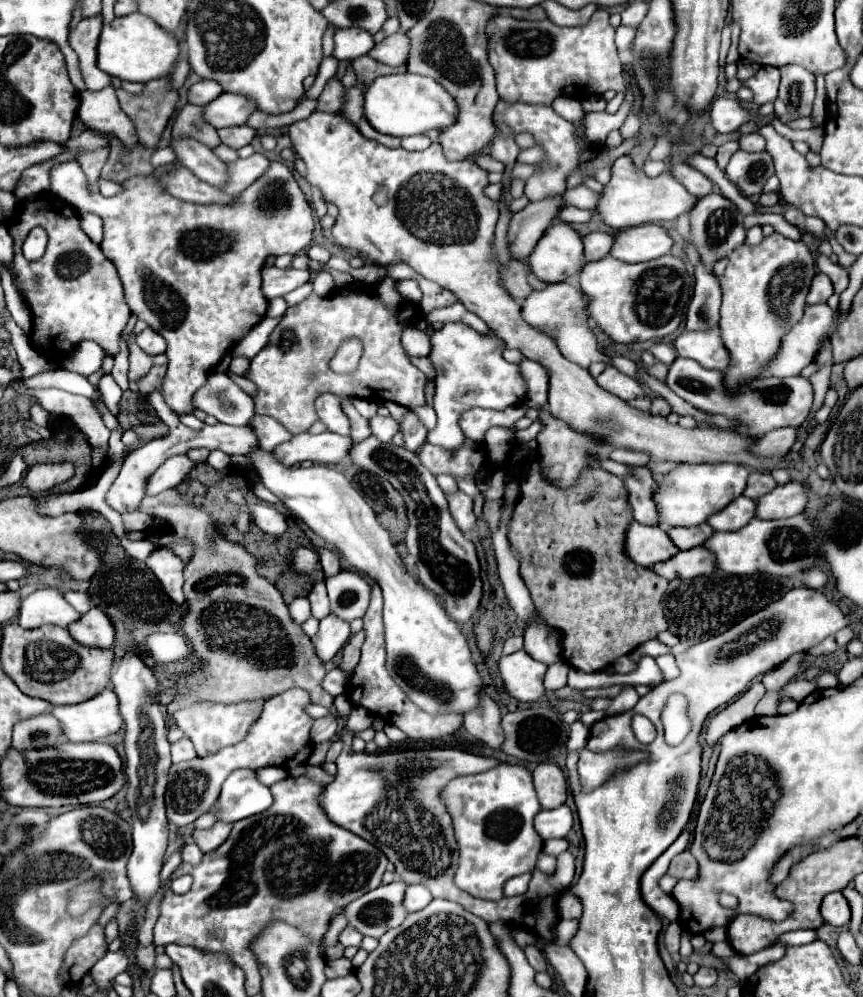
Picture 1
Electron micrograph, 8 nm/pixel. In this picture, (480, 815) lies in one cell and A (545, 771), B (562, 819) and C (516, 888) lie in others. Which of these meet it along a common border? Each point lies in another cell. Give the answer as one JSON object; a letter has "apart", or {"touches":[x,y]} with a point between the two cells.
{"A":{"touches":[535,790]},"B":{"touches":[534,827]},"C":{"touches":[512,877]}}

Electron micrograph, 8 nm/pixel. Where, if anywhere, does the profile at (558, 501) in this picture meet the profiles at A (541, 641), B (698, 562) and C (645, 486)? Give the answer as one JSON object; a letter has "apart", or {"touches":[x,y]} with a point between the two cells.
{"A":{"touches":[544,620]},"B":{"touches":[659,575]},"C":{"touches":[626,499]}}

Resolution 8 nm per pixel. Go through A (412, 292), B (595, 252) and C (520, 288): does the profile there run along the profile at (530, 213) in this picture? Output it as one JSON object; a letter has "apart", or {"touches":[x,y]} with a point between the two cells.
{"A":"apart","B":"apart","C":{"touches":[518,261]}}

